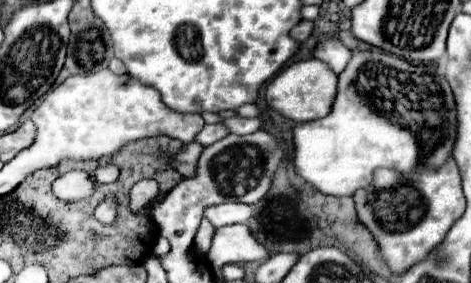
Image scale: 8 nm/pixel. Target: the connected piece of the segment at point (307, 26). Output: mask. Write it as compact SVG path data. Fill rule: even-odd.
M299 21L299 23L293 27L291 35L293 35L293 39L295 39L297 43L303 43L303 41L311 35L311 31L313 31L313 21Z

